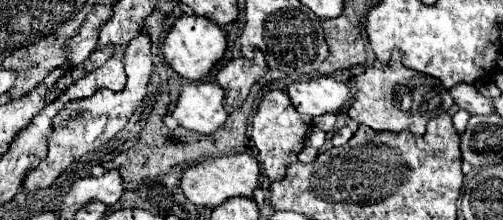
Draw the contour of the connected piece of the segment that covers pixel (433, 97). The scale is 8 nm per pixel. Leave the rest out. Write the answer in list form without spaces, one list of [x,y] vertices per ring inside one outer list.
[[[394,50],[388,66],[376,62],[372,68],[356,78],[358,90],[354,94],[354,102],[348,108],[348,114],[356,124],[370,126],[378,132],[410,130],[414,136],[422,136],[426,132],[428,120],[446,112],[454,104],[454,100],[440,80],[406,68],[400,60],[400,54],[402,52]]]

